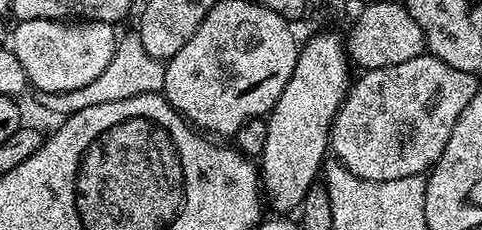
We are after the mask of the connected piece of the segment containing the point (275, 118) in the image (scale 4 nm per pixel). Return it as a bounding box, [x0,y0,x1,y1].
[258,35,350,212]

